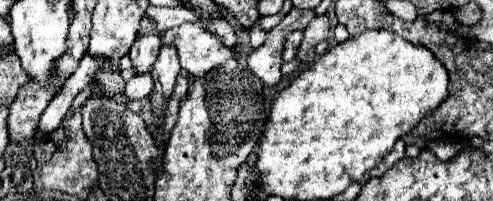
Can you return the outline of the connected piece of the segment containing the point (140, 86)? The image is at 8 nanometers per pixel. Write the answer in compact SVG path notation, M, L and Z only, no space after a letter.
M149 72L137 74L137 76L133 76L133 78L127 82L123 94L125 94L127 98L145 98L145 96L149 96L151 86L155 86L155 84L153 84L153 78L151 78Z

